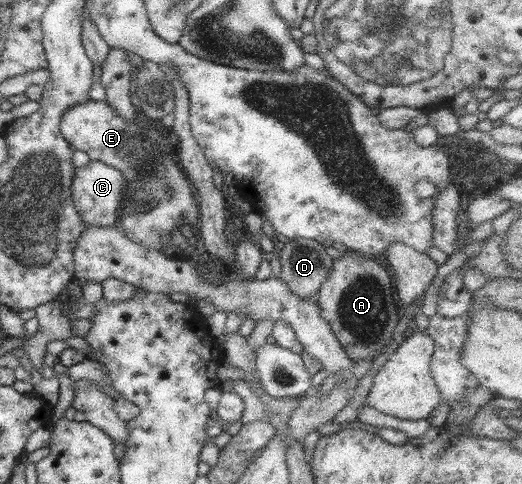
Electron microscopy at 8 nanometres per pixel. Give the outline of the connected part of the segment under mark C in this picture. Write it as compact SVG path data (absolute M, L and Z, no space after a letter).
M90 160L89 165L81 169L77 167L71 179L71 194L73 194L75 209L85 224L120 229L117 227L117 221L121 215L121 201L125 199L125 187L127 182L120 170L109 167L105 163Z

